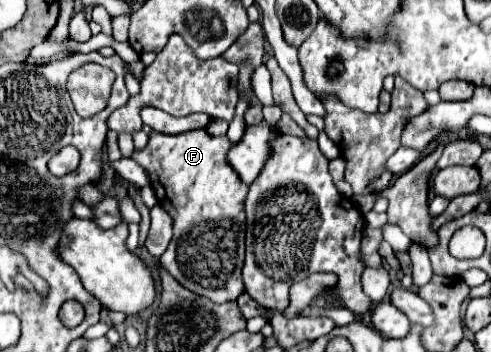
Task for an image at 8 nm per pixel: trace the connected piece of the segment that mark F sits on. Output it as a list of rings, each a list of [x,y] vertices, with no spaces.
[[[204,129],[180,135],[150,131],[148,145],[134,149],[130,157],[148,173],[158,203],[174,219],[174,237],[160,263],[182,287],[214,303],[234,301],[244,291],[244,199],[248,185],[236,177],[238,173],[226,161],[230,147],[228,137],[212,137]]]

